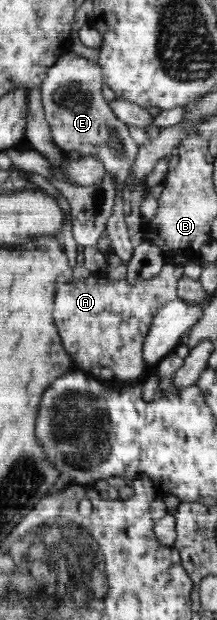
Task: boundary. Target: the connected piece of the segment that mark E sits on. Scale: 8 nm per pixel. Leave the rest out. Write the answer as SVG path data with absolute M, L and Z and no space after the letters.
M67 51L49 68L40 85L41 99L55 145L65 153L79 151L82 156L95 156L101 160L106 172L115 177L116 196L111 215L106 221L105 232L111 239L114 252L120 257L122 264L128 266L134 248L124 220L123 185L130 177L133 159L135 159L140 145L129 133L127 124L117 119L115 112L109 108L109 104L103 98L103 89L101 88L103 79L102 68L98 63L75 52Z

